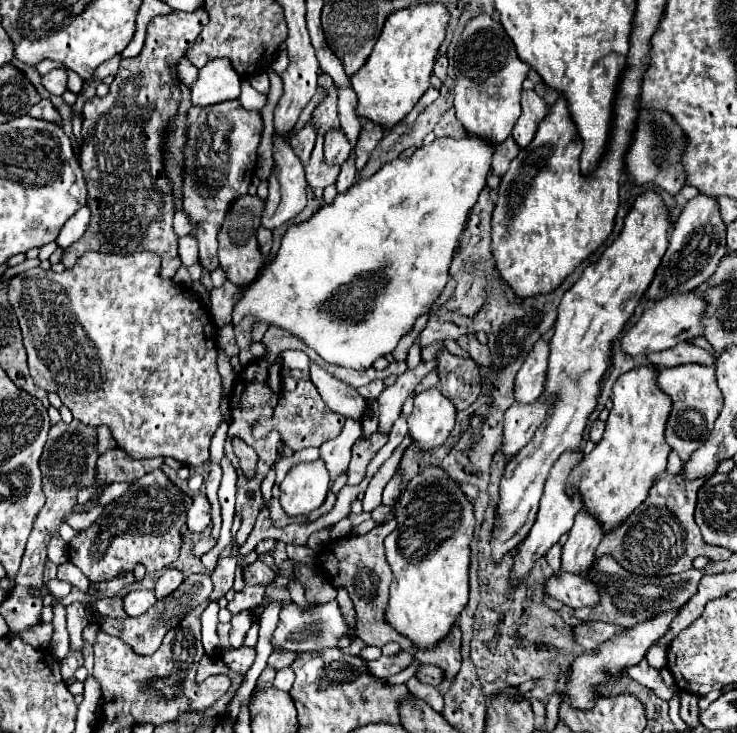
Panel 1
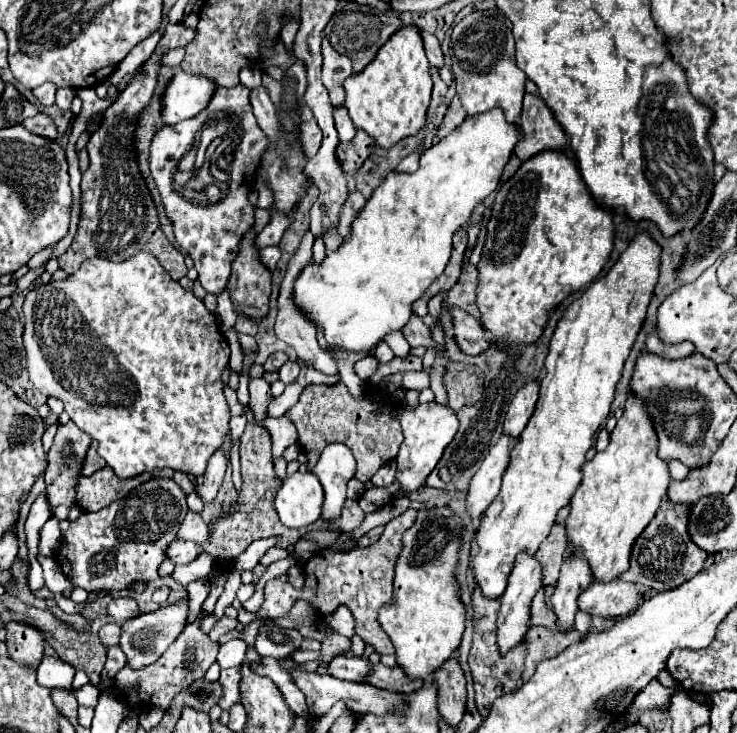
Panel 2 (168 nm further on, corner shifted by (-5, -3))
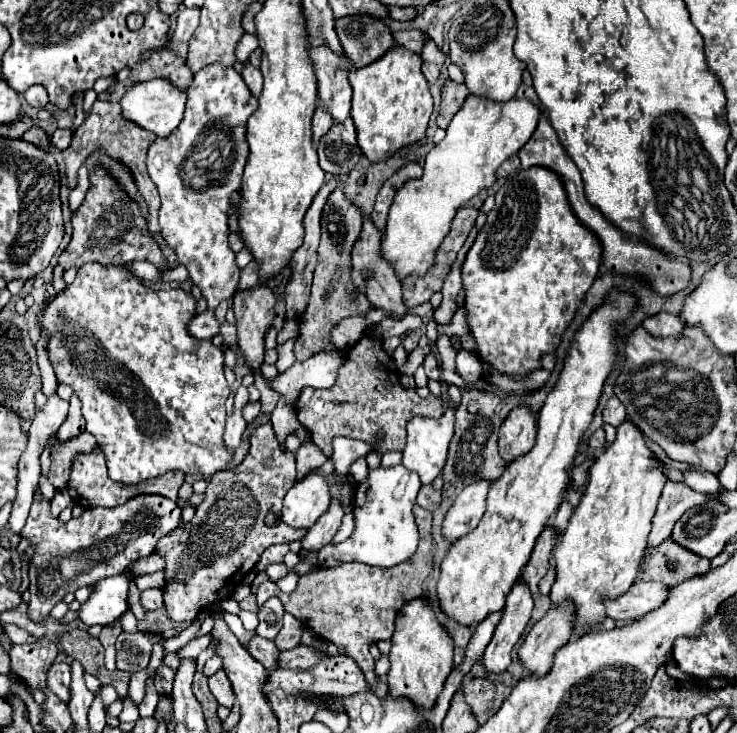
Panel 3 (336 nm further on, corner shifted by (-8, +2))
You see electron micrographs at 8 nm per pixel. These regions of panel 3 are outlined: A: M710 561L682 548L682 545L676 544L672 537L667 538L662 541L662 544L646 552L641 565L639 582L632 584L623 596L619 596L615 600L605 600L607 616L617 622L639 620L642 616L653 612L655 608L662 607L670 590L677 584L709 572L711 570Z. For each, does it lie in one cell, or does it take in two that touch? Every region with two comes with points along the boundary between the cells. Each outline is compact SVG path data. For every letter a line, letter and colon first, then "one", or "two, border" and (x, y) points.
A: two, border (640, 580), (658, 581), (671, 588)

